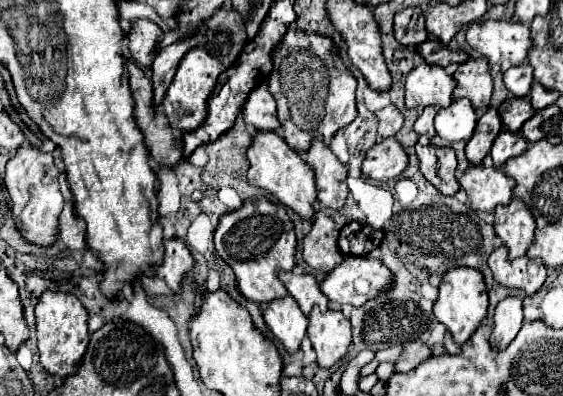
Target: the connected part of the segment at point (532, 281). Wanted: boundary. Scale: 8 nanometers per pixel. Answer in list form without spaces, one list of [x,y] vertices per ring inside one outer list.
[[[500,246],[490,254],[488,266],[498,284],[506,288],[520,288],[528,296],[538,292],[546,280],[546,266],[542,260],[528,256],[508,260],[506,246]]]

